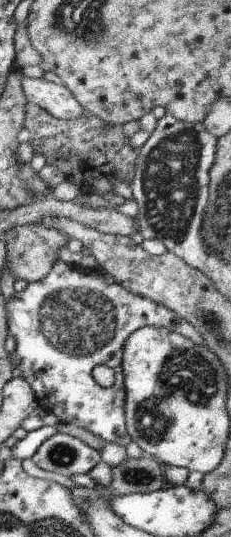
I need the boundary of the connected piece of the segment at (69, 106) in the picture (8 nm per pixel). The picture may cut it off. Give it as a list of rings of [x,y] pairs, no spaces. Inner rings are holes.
[[[21,76],[21,90],[30,104],[36,104],[52,117],[73,120],[83,116],[83,107],[74,99],[68,88],[43,78]]]

